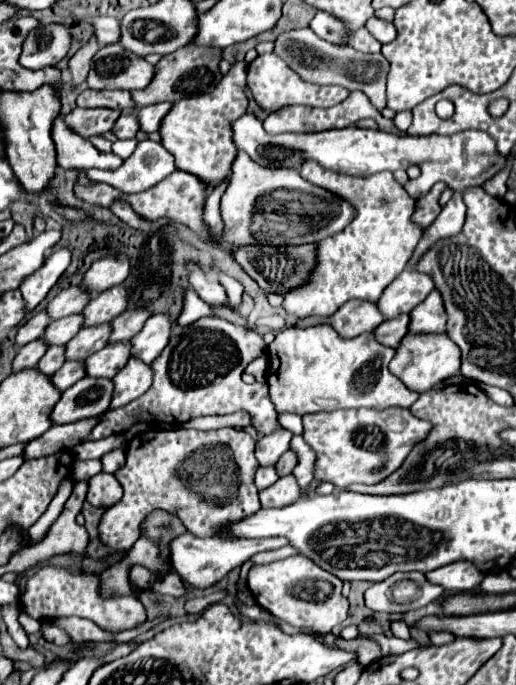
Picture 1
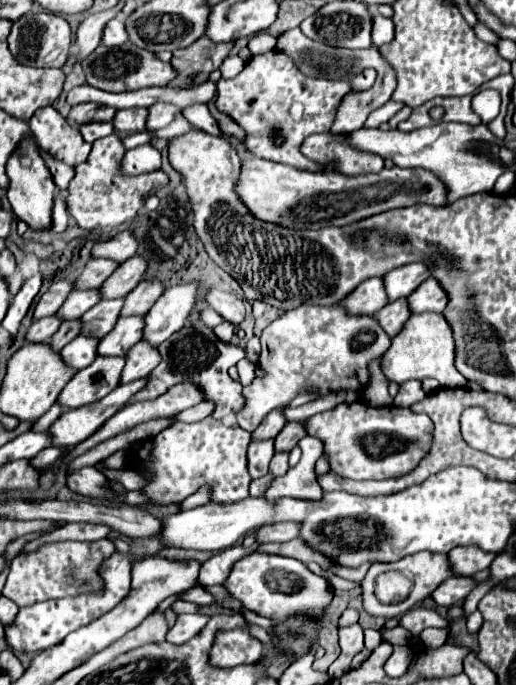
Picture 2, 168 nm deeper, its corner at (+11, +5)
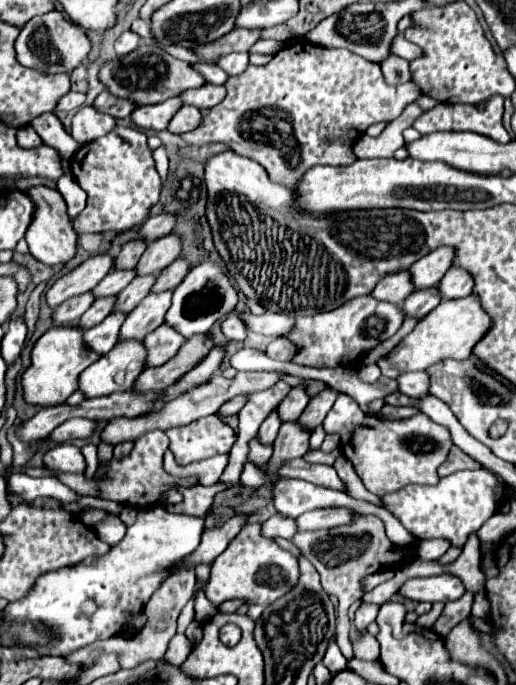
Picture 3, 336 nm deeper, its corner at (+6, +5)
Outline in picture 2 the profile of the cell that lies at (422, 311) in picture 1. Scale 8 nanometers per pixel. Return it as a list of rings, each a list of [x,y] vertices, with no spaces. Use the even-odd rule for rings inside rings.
[[[428,277],[412,295],[408,295],[408,307],[412,313],[442,313],[448,299],[436,279]]]

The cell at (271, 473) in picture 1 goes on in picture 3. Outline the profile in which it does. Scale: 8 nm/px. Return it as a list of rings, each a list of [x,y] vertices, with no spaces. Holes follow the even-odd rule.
[[[273,409],[273,411],[267,415],[267,419],[263,421],[263,425],[261,425],[257,437],[259,437],[263,443],[273,443],[273,439],[277,437],[279,427],[281,427],[281,419],[279,419],[277,409]]]

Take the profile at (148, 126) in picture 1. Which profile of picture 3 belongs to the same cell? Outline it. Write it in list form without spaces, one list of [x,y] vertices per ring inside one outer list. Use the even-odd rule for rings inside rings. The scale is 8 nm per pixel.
[[[185,105],[181,107],[181,111],[171,119],[169,123],[169,131],[175,133],[175,135],[181,135],[181,133],[187,133],[187,131],[193,131],[201,125],[203,121],[203,113],[197,109],[197,107],[191,107],[191,105]]]

